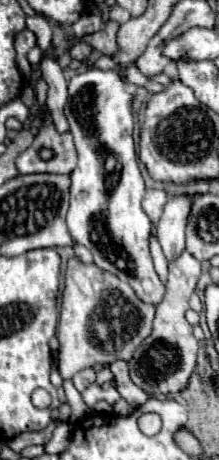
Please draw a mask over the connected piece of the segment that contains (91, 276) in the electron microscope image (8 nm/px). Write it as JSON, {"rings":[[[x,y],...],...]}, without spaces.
{"rings":[[[72,257],[66,267],[66,287],[56,329],[60,341],[58,371],[62,379],[72,379],[74,373],[94,367],[96,363],[110,365],[118,359],[130,361],[140,343],[152,333],[154,311],[156,305],[144,303],[128,283],[110,277],[110,273],[102,273],[94,263],[84,265]]]}

